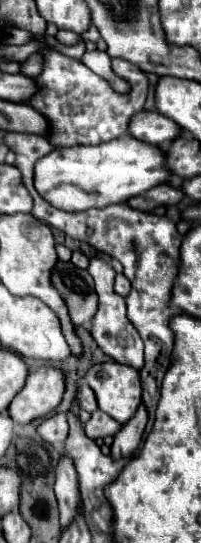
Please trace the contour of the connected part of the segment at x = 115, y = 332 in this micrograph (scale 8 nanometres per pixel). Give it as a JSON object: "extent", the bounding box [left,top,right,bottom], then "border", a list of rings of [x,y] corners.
{"extent":[88,257,144,369],"border":[[[94,257],[94,259],[90,259],[88,273],[94,277],[96,293],[98,293],[98,313],[94,315],[92,329],[90,329],[94,341],[116,363],[124,363],[124,365],[130,365],[134,369],[140,369],[144,365],[144,345],[142,345],[142,339],[140,339],[138,331],[134,329],[134,325],[126,317],[126,301],[124,301],[124,297],[120,297],[114,291],[116,273],[114,273],[112,265],[108,261],[104,261],[104,259]]]}

